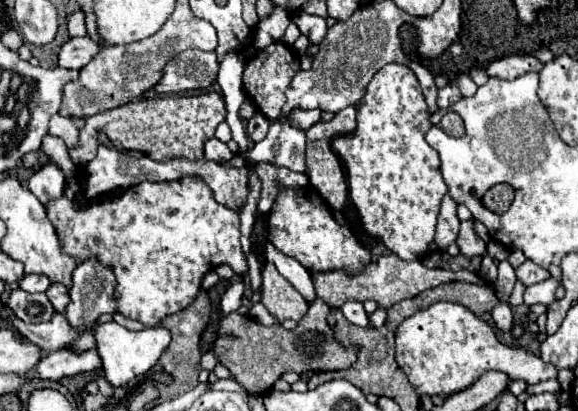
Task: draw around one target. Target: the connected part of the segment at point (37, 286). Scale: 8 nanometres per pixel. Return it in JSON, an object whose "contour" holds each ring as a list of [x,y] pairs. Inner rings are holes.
{"contour":[[[28,275],[18,285],[28,293],[38,293],[38,291],[46,291],[50,287],[50,279],[46,275]]]}

